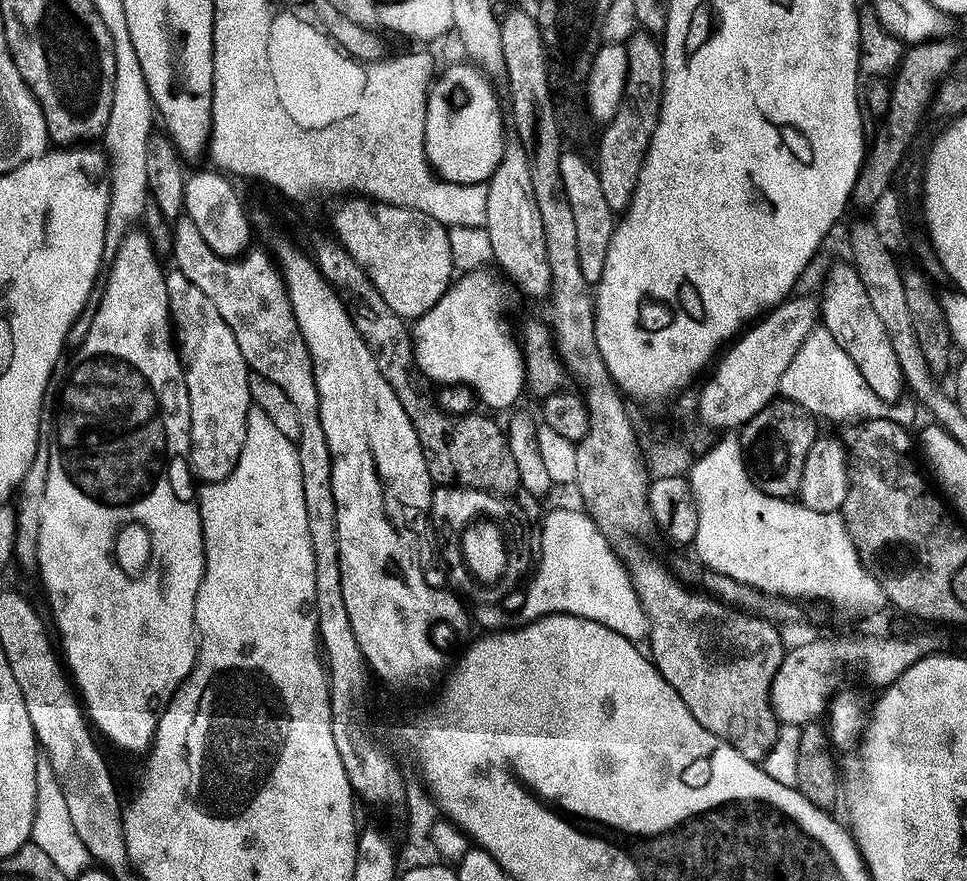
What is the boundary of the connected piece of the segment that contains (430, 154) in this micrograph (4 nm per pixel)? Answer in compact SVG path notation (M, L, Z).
M463 62L435 77L428 90L424 149L432 171L450 184L482 184L494 174L504 153L506 120L500 117L493 81L475 64Z

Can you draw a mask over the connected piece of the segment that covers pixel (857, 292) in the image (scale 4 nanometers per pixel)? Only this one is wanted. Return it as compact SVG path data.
M851 263L836 264L829 270L828 281L824 284L824 302L819 303L818 312L822 317L822 327L830 330L830 334L834 334L834 342L850 354L850 362L858 366L862 378L866 378L866 386L870 386L880 400L893 402L900 395L905 395L902 366L898 366L898 357L890 347L890 337L866 295L866 286L862 286Z

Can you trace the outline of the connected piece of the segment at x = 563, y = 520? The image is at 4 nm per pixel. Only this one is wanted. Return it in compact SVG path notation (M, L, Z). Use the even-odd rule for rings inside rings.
M556 508L547 514L540 532L540 558L538 554L531 578L525 587L526 604L518 613L523 623L554 613L570 613L601 622L633 642L647 635L648 622L628 569L583 509Z

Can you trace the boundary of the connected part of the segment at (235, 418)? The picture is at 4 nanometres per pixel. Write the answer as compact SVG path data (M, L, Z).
M172 270L165 275L166 294L168 295L168 315L172 317L174 340L178 345L180 362L184 366L184 381L190 398L190 467L195 479L213 484L230 474L242 454L242 442L246 442L246 422L248 410L253 407L248 377L250 369L242 358L242 350L238 350L238 342L234 342L234 334L226 322L222 322L222 314L214 310L214 302L186 278L186 274Z

